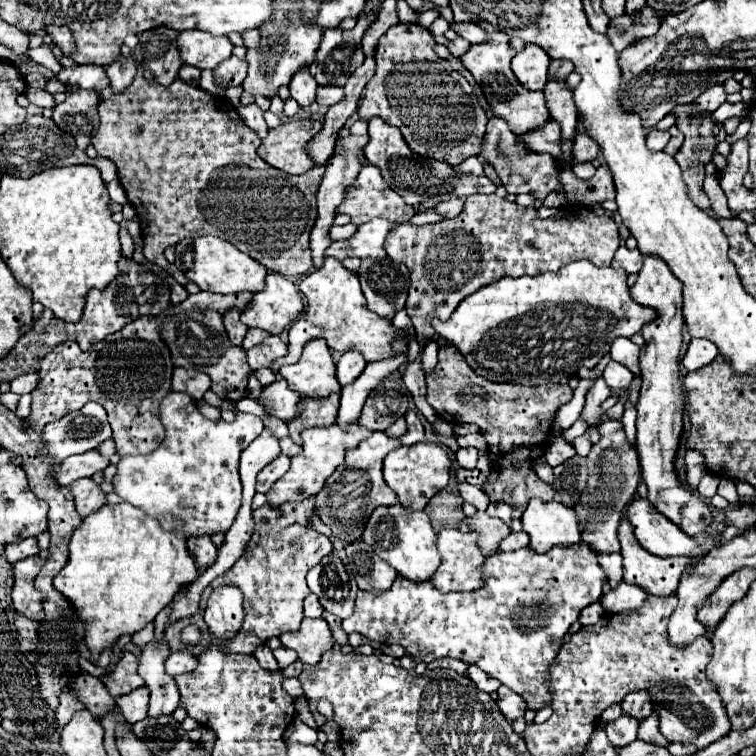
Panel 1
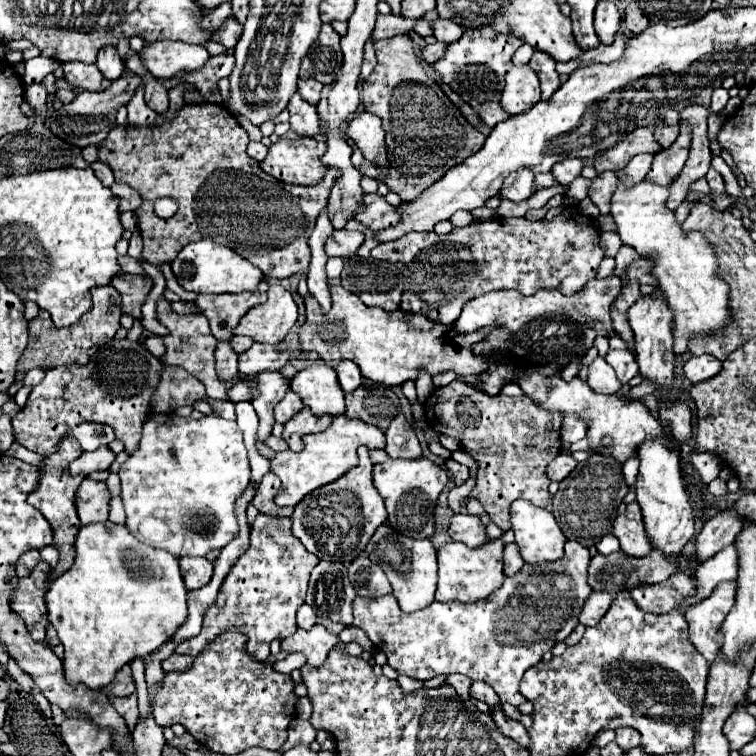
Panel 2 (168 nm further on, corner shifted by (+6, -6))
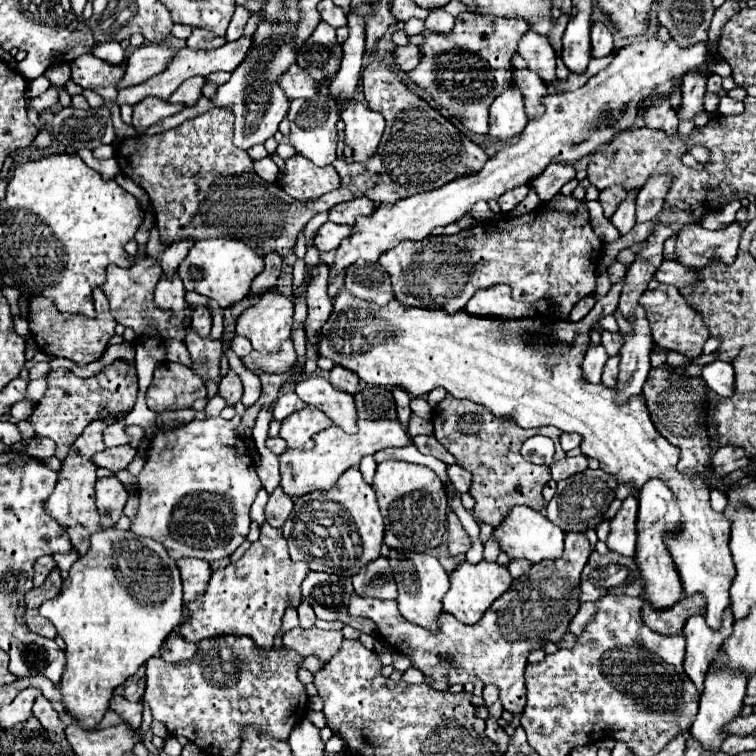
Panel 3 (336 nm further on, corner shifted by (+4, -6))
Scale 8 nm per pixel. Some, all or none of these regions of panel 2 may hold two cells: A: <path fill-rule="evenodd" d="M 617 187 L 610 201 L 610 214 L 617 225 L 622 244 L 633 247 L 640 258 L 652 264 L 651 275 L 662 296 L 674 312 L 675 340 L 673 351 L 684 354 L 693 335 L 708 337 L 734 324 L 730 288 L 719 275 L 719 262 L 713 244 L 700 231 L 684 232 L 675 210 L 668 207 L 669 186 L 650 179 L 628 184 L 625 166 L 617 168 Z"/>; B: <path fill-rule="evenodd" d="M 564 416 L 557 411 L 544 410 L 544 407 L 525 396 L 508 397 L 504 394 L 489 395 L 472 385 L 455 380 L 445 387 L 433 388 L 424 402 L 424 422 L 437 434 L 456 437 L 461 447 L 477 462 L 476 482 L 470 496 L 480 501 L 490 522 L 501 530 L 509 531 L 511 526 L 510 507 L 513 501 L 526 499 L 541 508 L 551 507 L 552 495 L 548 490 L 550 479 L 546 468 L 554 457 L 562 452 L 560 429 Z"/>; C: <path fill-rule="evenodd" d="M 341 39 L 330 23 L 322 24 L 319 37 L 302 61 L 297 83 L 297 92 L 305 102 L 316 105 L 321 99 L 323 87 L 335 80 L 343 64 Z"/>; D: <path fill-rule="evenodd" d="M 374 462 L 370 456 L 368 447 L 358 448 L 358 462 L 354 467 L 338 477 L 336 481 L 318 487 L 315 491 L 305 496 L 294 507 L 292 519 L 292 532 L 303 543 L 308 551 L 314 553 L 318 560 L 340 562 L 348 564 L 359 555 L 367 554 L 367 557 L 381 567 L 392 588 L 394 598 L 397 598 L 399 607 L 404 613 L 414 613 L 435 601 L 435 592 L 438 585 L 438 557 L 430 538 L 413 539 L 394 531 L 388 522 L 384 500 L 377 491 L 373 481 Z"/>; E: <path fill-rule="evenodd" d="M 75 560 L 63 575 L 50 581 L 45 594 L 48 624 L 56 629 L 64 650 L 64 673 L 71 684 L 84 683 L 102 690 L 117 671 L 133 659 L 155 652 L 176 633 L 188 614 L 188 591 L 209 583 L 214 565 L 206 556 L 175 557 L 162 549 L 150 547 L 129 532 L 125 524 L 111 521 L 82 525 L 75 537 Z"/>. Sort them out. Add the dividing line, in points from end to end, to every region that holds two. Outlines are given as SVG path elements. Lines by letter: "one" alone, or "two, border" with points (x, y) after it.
A: one
B: one
C: two, border (300, 78), (314, 78), (323, 86)
D: two, border (387, 522), (383, 522), (372, 533), (363, 549), (364, 553)
E: two, border (178, 558), (182, 581), (188, 590)

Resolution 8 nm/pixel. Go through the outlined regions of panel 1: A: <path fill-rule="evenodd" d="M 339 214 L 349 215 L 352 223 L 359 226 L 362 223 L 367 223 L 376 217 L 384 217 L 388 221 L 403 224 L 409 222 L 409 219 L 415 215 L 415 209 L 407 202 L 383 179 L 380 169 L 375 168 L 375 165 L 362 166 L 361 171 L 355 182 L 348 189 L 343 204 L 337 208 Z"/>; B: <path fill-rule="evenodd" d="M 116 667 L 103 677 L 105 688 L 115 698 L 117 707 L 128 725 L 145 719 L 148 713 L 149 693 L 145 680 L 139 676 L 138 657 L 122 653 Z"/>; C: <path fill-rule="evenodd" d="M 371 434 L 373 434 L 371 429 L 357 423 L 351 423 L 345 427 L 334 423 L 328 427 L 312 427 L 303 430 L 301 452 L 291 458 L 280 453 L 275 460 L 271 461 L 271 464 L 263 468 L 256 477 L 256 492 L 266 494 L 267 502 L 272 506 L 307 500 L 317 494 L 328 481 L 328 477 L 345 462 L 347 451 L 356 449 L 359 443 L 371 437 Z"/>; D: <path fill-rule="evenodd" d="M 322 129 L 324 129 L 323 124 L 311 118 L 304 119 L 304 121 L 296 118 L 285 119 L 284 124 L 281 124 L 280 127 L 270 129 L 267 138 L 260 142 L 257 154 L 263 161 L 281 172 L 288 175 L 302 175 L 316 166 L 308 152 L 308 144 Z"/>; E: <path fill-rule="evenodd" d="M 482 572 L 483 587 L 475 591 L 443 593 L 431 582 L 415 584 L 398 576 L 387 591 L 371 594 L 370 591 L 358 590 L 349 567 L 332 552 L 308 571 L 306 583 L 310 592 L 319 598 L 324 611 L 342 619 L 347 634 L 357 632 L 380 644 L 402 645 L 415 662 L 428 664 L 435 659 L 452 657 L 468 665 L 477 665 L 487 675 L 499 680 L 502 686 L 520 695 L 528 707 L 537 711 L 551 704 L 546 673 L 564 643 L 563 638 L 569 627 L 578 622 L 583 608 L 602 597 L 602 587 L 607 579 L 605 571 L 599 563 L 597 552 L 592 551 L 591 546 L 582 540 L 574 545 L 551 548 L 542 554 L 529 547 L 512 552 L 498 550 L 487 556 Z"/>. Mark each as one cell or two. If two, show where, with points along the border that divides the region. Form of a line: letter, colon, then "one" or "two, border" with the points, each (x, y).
A: one
B: two, border (143, 686), (125, 694), (120, 694), (115, 698)
C: two, border (290, 458), (289, 468), (268, 489), (266, 494)
D: one
E: two, border (358, 590), (354, 598), (352, 613), (342, 619)

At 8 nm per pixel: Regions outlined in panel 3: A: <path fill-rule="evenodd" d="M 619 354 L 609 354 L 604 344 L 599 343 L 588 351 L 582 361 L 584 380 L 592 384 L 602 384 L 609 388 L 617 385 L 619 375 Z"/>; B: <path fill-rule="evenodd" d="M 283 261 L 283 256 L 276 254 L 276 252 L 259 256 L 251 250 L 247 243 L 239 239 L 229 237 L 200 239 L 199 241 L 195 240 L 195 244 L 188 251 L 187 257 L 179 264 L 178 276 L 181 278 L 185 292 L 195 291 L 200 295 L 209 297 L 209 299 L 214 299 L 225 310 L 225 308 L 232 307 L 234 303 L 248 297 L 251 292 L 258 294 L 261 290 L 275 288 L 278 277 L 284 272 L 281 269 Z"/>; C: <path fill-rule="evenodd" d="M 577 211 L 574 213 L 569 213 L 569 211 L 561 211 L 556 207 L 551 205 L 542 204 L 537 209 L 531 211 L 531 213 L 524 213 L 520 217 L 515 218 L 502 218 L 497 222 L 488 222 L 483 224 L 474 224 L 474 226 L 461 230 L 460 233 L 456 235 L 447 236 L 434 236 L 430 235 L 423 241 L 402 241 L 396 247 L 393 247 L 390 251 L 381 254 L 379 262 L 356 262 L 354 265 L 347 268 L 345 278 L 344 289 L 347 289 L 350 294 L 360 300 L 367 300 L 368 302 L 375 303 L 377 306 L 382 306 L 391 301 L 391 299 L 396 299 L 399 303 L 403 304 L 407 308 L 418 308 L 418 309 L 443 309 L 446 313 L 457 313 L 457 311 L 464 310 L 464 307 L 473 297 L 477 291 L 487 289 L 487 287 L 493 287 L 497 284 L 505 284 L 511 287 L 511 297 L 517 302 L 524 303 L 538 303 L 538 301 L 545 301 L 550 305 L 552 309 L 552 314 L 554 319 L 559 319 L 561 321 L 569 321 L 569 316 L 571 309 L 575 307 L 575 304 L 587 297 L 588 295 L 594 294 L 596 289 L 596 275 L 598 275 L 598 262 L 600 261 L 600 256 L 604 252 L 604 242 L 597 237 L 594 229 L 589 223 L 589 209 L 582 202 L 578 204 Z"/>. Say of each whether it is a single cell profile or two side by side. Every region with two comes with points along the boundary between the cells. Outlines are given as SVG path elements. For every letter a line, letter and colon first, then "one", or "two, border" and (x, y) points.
A: two, border (611, 355), (602, 370), (600, 379), (602, 383)
B: two, border (263, 256), (263, 268), (252, 281), (250, 287), (252, 291)
C: two, border (378, 262), (388, 275), (394, 297)

